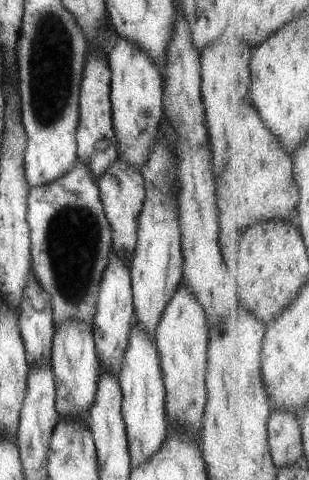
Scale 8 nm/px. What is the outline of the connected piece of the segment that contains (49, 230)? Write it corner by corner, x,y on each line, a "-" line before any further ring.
77,158
73,167
59,179
41,187
30,186
26,197
25,217
29,228
30,268
39,287
48,295
53,323
75,319
93,325
99,291
97,287
107,265
107,254
111,252
111,230
99,199
96,179
87,171
87,164

